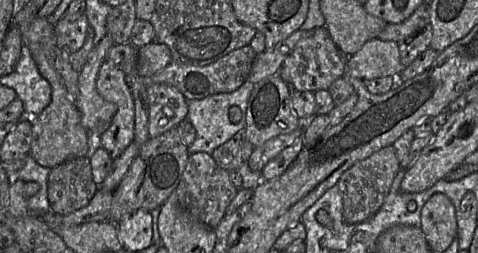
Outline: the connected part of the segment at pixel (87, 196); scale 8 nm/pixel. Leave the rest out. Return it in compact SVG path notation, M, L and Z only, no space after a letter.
M76 157L50 169L47 182L52 212L72 213L89 204L99 186L92 176L89 157Z

